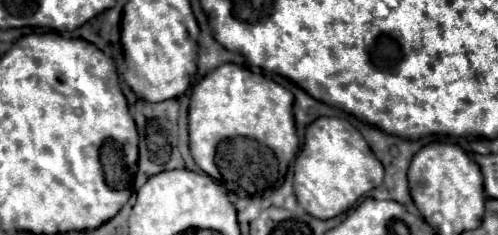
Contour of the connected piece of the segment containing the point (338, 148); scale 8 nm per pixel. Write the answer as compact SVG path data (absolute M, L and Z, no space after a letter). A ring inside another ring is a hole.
M318 118L304 134L304 146L294 160L294 194L314 218L334 218L356 204L360 196L380 186L384 168L362 134L342 118Z

